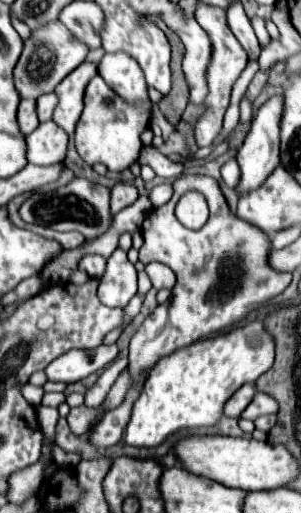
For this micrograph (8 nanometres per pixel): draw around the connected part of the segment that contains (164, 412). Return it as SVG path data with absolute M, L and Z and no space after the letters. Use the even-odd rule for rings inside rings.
M261 321L239 327L229 333L201 339L163 357L149 373L137 401L131 421L125 429L125 443L131 447L157 447L169 435L181 429L213 427L223 417L225 403L243 383L255 383L259 375L273 365L273 341Z

